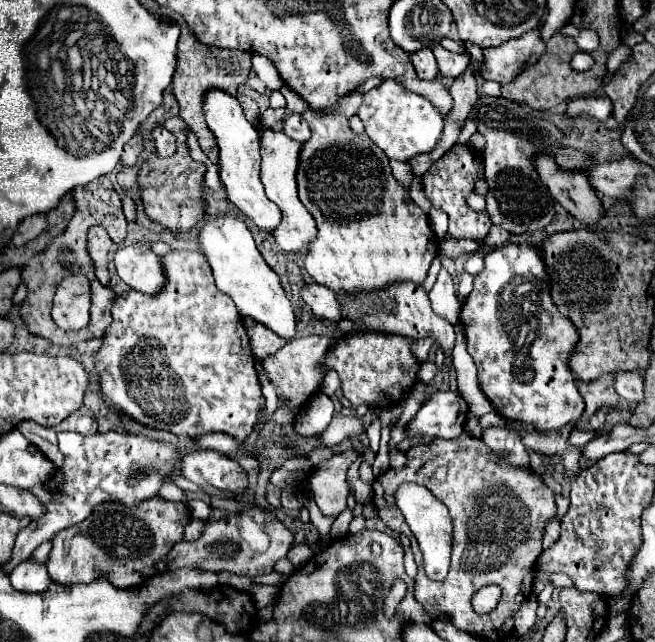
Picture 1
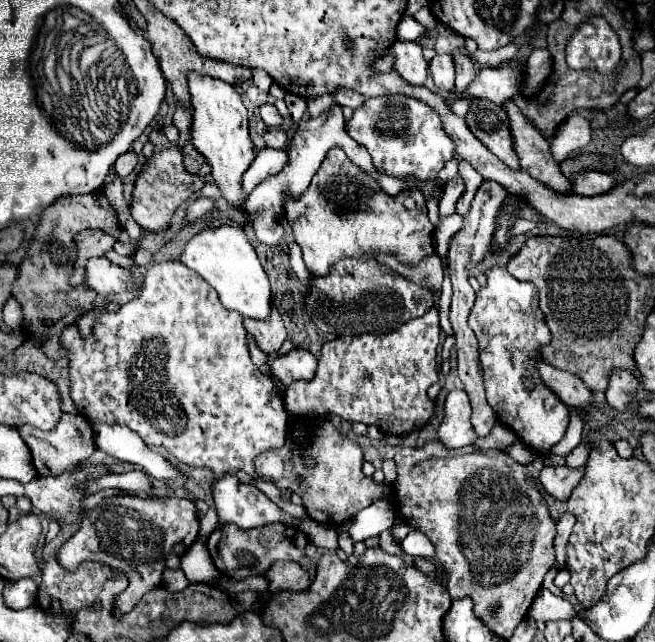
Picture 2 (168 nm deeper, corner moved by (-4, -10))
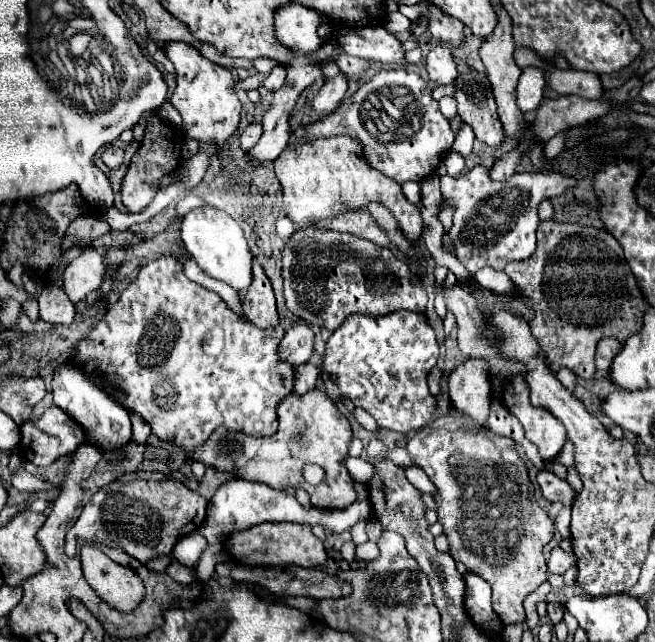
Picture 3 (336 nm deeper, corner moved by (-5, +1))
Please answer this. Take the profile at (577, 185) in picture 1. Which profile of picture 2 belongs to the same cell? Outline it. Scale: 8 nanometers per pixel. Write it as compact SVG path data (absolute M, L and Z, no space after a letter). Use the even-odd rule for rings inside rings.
M510 100L504 102L504 108L510 116L510 130L522 170L554 192L570 194L572 184L562 176L560 166L554 160L550 144L544 140L544 136L520 114L520 110Z

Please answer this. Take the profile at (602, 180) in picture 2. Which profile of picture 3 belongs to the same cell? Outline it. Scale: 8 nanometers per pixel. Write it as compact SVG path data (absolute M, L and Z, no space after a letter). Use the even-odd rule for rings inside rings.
M475 165L459 177L441 177L441 195L445 205L453 207L453 225L449 227L449 237L453 241L455 257L465 265L465 269L475 275L483 267L505 269L511 261L525 261L537 249L537 207L543 199L561 195L577 185L577 179L561 173L541 173L541 171L519 171L505 181L493 181L489 169Z

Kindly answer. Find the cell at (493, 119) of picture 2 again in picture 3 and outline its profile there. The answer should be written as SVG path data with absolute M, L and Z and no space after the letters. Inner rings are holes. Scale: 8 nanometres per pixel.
M467 69L455 79L455 99L461 119L471 125L475 137L485 145L497 147L505 141L505 133L497 115L495 97L485 73Z

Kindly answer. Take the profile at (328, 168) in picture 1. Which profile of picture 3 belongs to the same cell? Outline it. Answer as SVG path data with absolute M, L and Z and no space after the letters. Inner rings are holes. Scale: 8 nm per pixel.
M351 137L305 139L301 145L287 145L273 165L283 187L285 213L297 229L315 227L315 221L333 217L341 211L367 209L369 203L381 203L395 215L409 239L417 241L421 237L423 219L419 209L405 199L397 181L377 173L377 169L365 161L361 155L361 143Z

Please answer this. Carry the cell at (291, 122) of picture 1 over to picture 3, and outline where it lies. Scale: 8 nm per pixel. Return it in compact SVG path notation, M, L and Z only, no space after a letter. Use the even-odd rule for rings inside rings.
M259 123L247 125L245 131L241 131L241 135L239 135L239 147L241 147L243 151L249 151L249 149L253 147L253 143L259 141L261 133L263 133L263 127L261 127Z

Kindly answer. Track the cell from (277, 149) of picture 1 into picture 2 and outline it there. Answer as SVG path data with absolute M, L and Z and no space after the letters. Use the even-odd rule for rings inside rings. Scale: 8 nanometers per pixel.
M336 104L332 110L324 112L318 118L308 118L302 120L298 130L294 132L290 144L288 144L288 164L278 172L278 176L268 176L268 180L260 182L252 194L248 196L248 212L250 212L250 220L256 232L256 238L272 248L278 248L282 244L282 234L284 234L284 226L282 220L286 216L286 202L288 200L298 200L304 190L308 188L314 172L318 170L320 162L324 160L326 152L334 146L340 146L342 150L346 150L348 158L360 166L366 174L372 174L374 178L378 178L376 168L372 164L372 158L368 156L368 152L364 152L364 148L360 148L360 144L356 144L356 140L352 140L346 132L344 132L344 116L342 116L342 108ZM258 202L260 202L260 211L258 211ZM254 213L254 214L252 214Z

